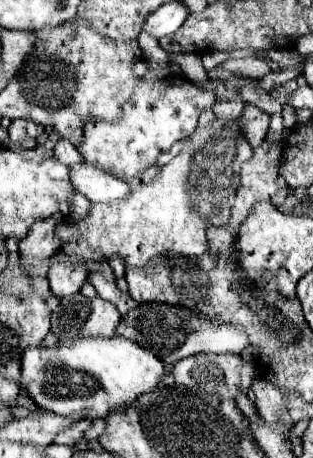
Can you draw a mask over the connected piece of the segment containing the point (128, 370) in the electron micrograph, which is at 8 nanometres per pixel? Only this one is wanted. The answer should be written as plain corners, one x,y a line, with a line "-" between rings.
84,337
56,347
28,347
20,363
20,385
44,411
56,415
86,413
88,419
106,411
118,411
134,403
138,395
158,387
164,363
148,349
126,337

